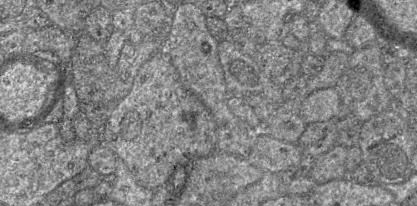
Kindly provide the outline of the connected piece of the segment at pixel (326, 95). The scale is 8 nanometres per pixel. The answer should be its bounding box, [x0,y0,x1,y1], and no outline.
[300,87,342,125]

